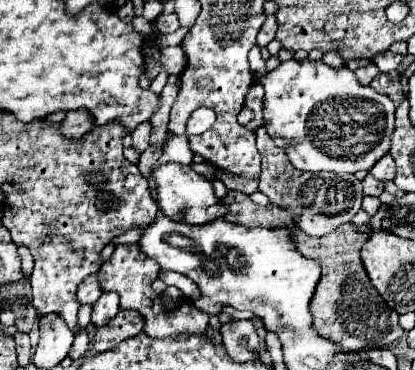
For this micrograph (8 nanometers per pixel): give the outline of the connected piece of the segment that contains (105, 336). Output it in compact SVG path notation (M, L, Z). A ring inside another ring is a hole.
M120 310L116 318L112 318L106 326L96 328L94 350L106 352L122 340L138 336L140 332L144 332L144 320L140 318L140 314L136 314L136 310Z

